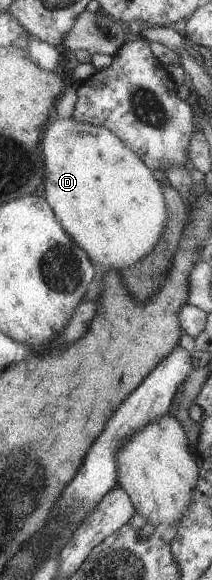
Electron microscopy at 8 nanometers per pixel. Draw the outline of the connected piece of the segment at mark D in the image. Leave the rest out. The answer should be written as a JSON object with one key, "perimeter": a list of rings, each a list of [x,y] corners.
{"perimeter":[[[52,116],[43,129],[40,141],[45,170],[43,196],[71,240],[105,270],[130,267],[149,254],[162,235],[166,204],[160,182],[153,177],[152,170],[145,166],[142,158],[127,148],[116,134],[99,125]]]}

